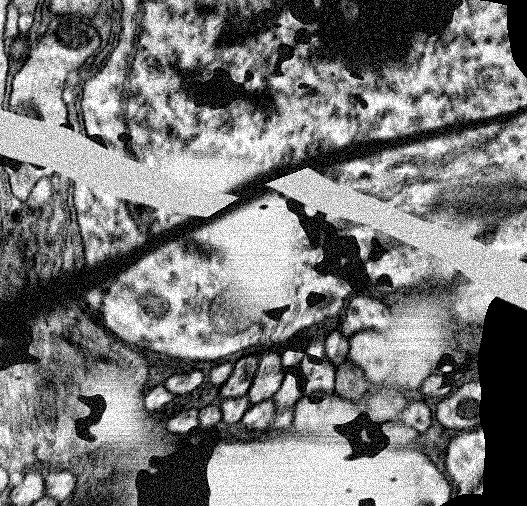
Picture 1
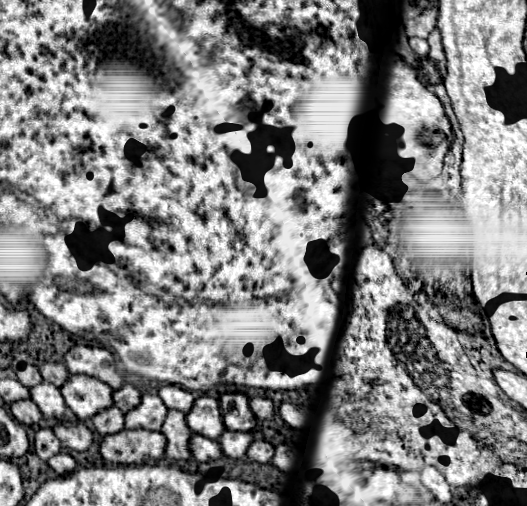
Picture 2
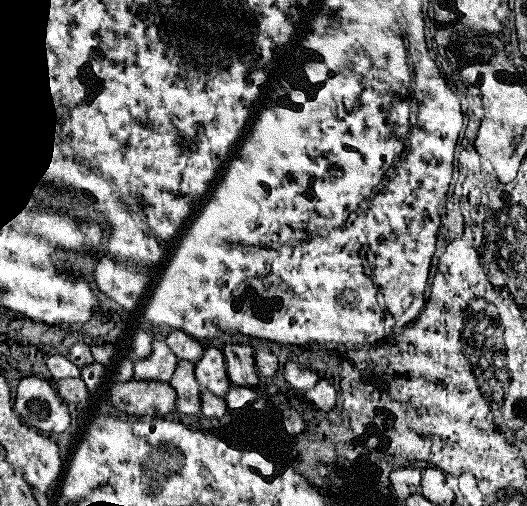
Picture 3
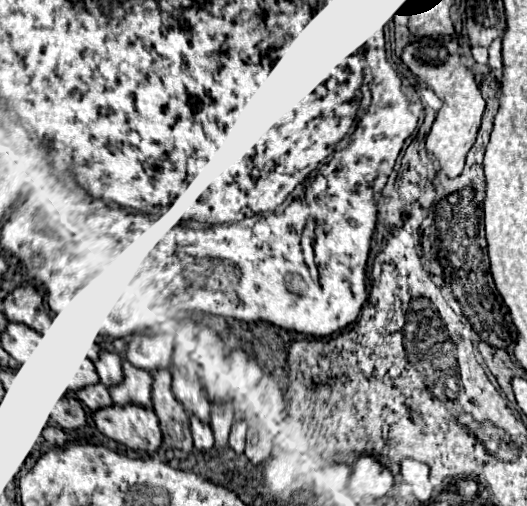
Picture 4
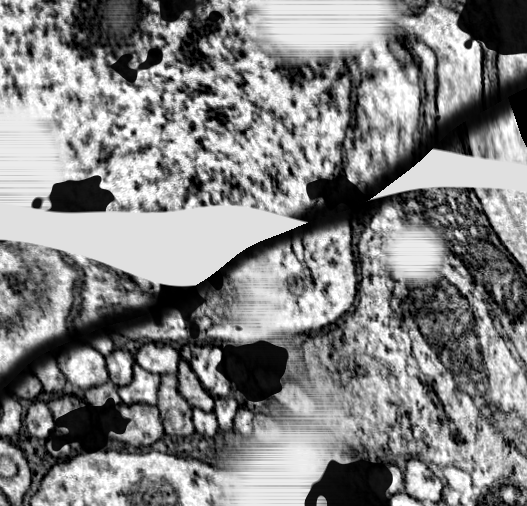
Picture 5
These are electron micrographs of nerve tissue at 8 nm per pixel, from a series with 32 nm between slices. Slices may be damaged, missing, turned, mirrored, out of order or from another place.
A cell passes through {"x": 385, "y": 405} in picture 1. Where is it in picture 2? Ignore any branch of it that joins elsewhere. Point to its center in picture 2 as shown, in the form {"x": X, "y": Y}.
{"x": 75, "y": 437}

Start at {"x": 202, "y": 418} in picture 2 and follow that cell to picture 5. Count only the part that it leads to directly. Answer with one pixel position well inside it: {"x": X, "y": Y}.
{"x": 190, "y": 387}

